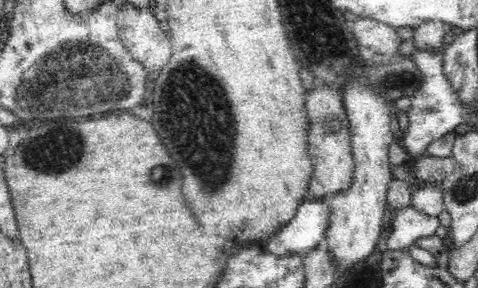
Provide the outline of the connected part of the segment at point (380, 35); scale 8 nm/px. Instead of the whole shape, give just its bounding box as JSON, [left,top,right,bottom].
[352,17,403,58]

